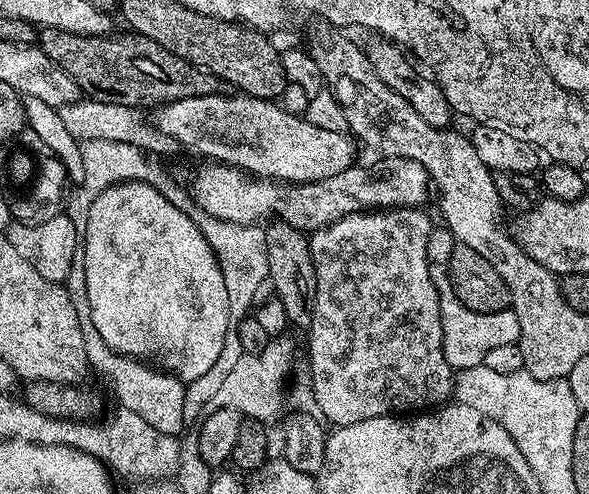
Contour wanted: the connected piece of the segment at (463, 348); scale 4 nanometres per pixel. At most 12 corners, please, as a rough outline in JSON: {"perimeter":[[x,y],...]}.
{"perimeter":[[454,235],[428,237],[428,269],[440,301],[444,357],[463,371],[491,349],[517,343],[512,309],[476,313],[450,280]]}

